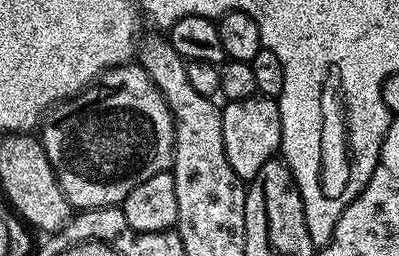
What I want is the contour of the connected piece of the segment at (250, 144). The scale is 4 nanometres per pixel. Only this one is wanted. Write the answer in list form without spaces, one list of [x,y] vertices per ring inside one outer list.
[[[259,93],[242,101],[227,100],[222,107],[222,145],[226,145],[226,159],[241,181],[251,181],[280,150],[282,117],[275,98]]]

